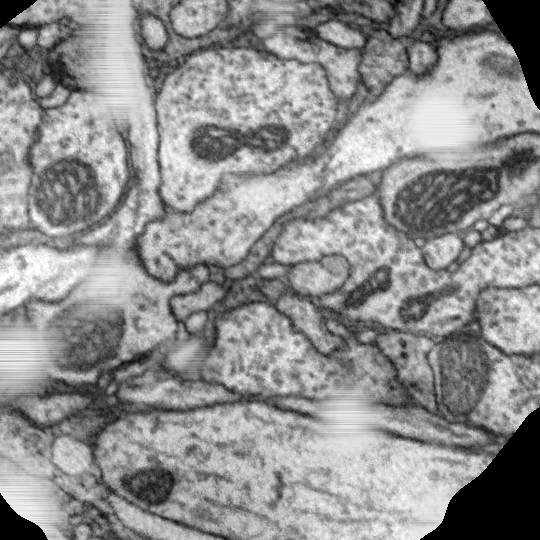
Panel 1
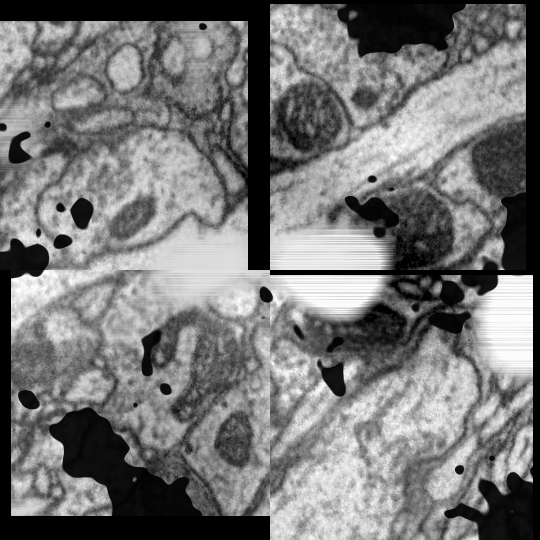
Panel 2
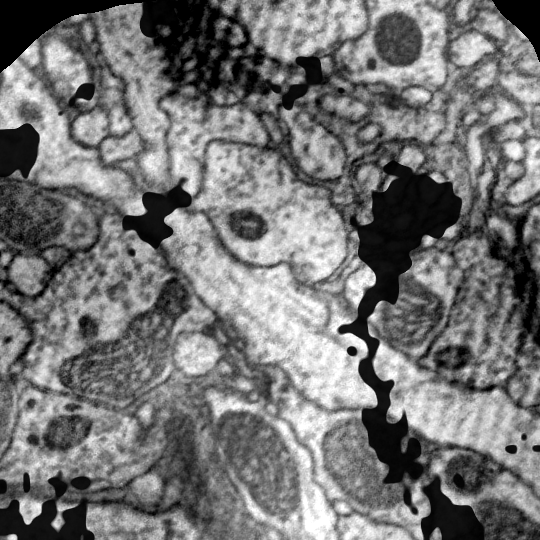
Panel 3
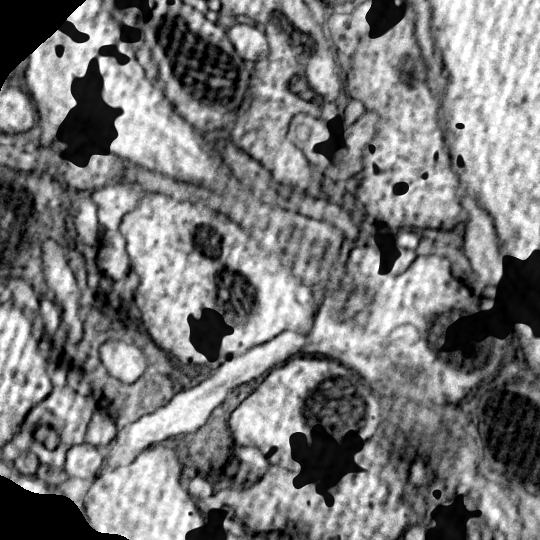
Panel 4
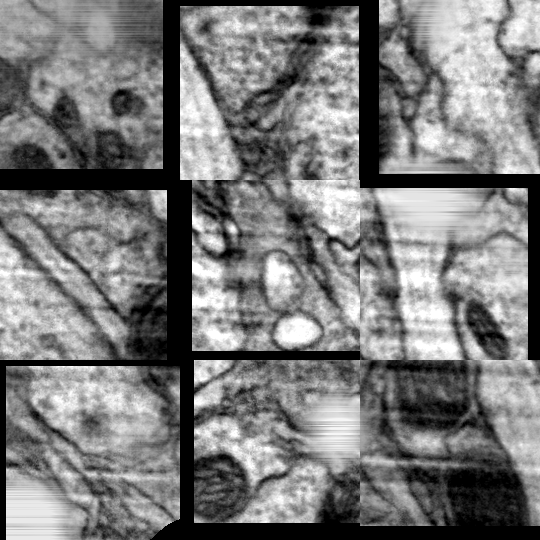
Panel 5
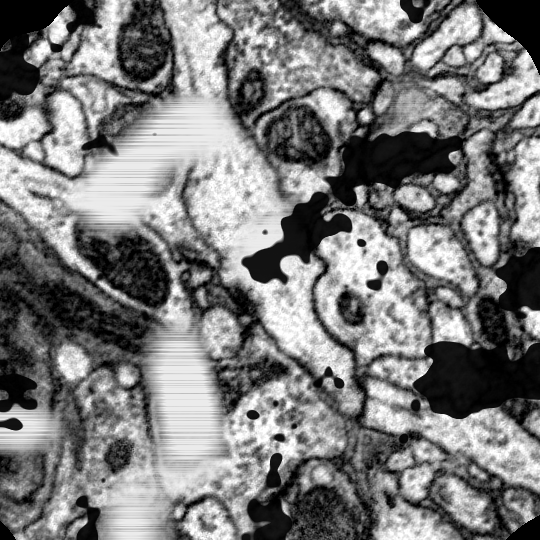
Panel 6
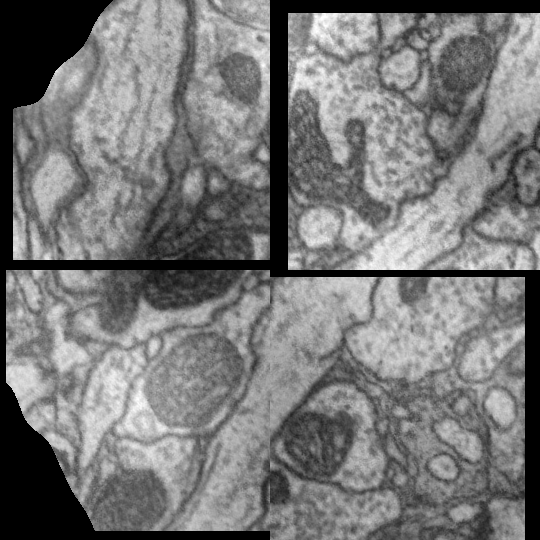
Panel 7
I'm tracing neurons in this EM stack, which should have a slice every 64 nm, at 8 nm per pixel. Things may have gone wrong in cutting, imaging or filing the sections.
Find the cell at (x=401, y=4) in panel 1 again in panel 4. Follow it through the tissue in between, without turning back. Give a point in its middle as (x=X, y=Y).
(x=9, y=157)

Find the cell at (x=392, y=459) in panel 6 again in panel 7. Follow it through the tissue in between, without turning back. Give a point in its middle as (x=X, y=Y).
(x=530, y=173)

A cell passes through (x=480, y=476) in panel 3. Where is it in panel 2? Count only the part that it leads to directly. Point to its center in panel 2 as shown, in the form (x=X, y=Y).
(x=458, y=178)

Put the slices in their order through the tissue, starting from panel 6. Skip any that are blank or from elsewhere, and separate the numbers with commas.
6, 3, 7, 2, 5, 1, 4

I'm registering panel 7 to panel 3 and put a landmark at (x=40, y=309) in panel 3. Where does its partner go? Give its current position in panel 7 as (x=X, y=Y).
(x=367, y=76)

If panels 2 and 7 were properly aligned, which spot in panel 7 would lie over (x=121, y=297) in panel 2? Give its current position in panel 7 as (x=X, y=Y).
(x=420, y=164)

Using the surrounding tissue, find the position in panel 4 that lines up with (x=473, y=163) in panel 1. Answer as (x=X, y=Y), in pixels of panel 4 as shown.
(x=154, y=44)

